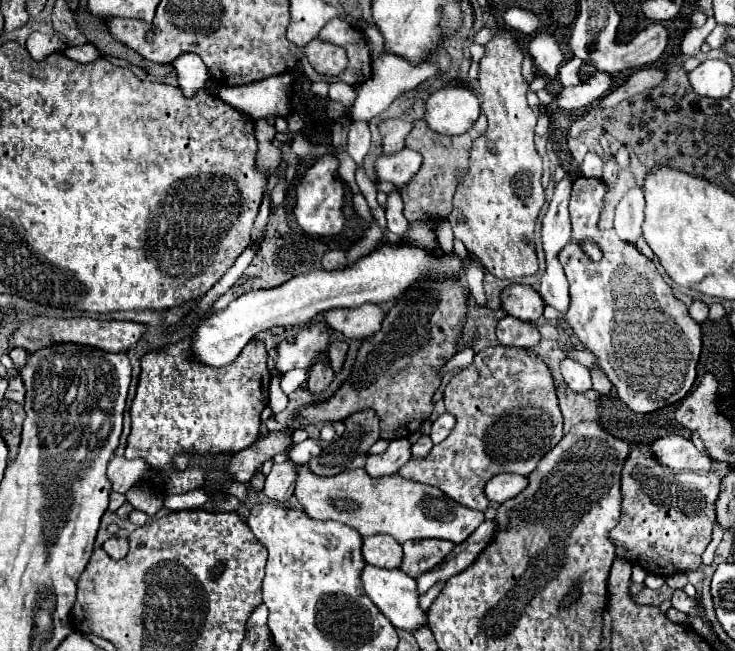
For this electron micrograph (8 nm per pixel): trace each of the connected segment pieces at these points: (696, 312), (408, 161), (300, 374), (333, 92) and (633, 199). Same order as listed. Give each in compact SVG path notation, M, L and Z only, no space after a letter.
M695 300L695 302L689 306L689 314L691 314L691 318L693 318L697 324L701 324L701 322L707 320L707 312L709 312L707 304L703 304L703 302L699 302L699 300Z
M403 148L401 152L393 154L393 156L381 156L377 160L377 172L375 176L381 182L393 182L395 188L399 190L401 186L405 186L411 176L419 170L421 166L421 154L409 148Z
M291 370L287 376L281 376L281 390L285 394L291 394L301 386L301 382L307 378L305 370Z
M333 82L329 88L329 98L345 106L351 106L355 102L355 90L345 82Z
M633 186L615 208L613 228L621 240L633 244L641 236L643 210L645 210L643 190L641 186Z

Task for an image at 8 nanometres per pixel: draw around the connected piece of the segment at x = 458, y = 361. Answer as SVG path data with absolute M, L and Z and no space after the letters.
M469 342L467 348L463 348L453 360L449 360L449 362L441 368L441 374L447 374L451 368L465 368L467 364L473 362L473 356L475 356L475 352L473 352L473 346L471 346L471 342Z

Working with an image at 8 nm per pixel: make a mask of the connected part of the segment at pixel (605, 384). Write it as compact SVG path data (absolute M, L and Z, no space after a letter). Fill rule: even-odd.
M599 368L591 370L591 378L593 378L593 390L597 390L601 396L609 396L611 394L611 382Z

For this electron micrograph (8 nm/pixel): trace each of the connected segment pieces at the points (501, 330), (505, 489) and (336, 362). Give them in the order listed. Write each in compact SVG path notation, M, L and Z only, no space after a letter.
M505 316L499 320L497 338L503 346L517 346L517 348L531 348L541 340L535 324L521 322L513 316Z
M499 474L491 478L485 486L485 494L491 502L505 502L515 498L515 494L521 494L523 488L527 488L527 476L519 474Z
M335 340L331 343L328 353L330 357L330 364L335 374L342 368L348 349L349 347L344 341Z

